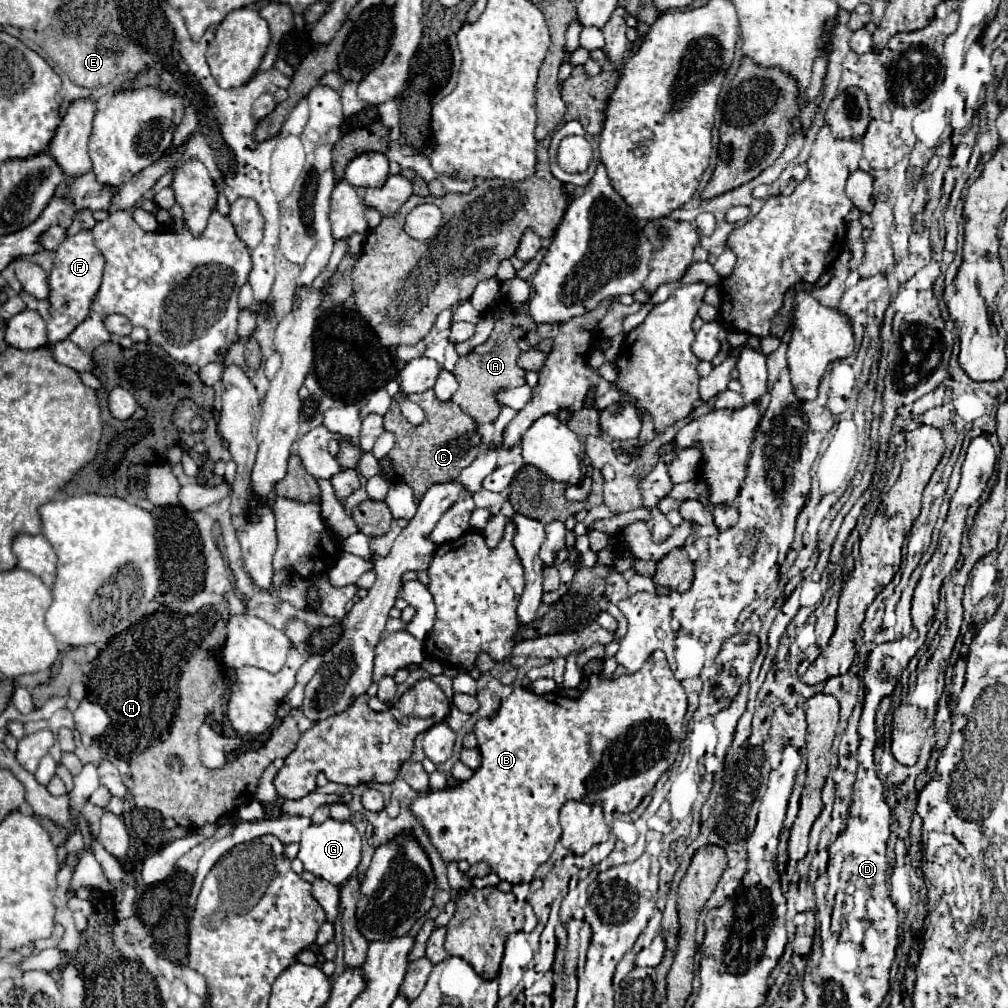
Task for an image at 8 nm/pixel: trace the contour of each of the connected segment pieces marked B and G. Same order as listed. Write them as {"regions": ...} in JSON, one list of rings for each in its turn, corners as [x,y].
{"regions":[[[[656,650],[634,674],[616,680],[600,680],[598,674],[592,674],[590,688],[576,700],[558,692],[536,694],[530,688],[516,686],[494,714],[480,718],[474,726],[482,754],[482,766],[474,776],[458,786],[416,796],[410,804],[410,812],[426,828],[444,864],[460,860],[476,864],[482,860],[500,880],[508,880],[510,884],[530,882],[534,870],[550,858],[560,838],[558,814],[564,802],[582,800],[602,806],[604,812],[632,812],[642,802],[662,772],[674,764],[686,732],[686,708],[684,688],[674,678],[662,650]]],[[[328,818],[326,822],[312,824],[308,830],[304,830],[298,858],[302,860],[304,870],[340,886],[356,872],[360,864],[360,846],[362,846],[360,834],[352,822],[340,822],[340,820]]]]}

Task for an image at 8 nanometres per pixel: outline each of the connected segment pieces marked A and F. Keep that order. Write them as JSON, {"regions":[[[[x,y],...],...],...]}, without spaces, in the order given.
{"regions":[[[[500,300],[488,314],[496,316],[496,320],[498,320],[494,332],[490,334],[490,338],[484,344],[476,346],[470,354],[462,356],[460,362],[456,364],[456,372],[454,372],[460,388],[452,396],[452,400],[466,414],[470,414],[478,424],[494,422],[502,408],[500,404],[494,402],[494,390],[514,388],[514,386],[524,384],[524,370],[518,368],[518,364],[516,364],[516,360],[520,356],[520,348],[516,346],[516,340],[520,340],[528,334],[528,314],[514,312],[514,308],[510,306],[508,300]]],[[[80,230],[58,246],[54,266],[50,272],[50,318],[48,318],[48,342],[56,344],[70,336],[70,332],[88,316],[90,304],[100,288],[104,270],[104,256],[94,244],[92,230]]]]}

